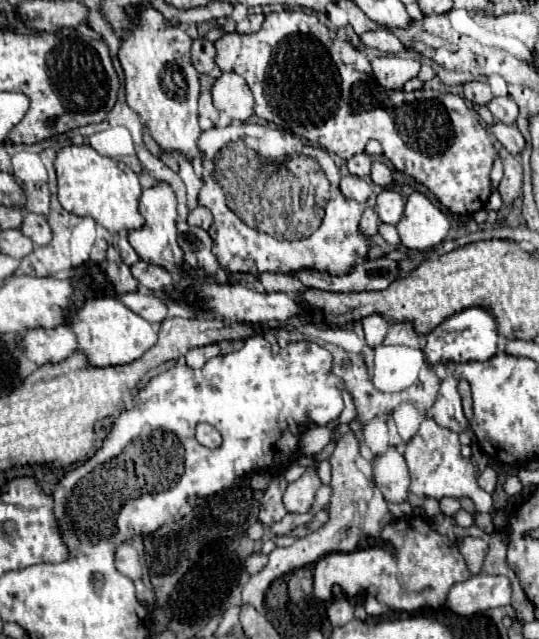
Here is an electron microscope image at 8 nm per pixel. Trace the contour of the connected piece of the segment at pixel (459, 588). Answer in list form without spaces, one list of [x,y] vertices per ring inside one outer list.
[[[479,574],[465,582],[453,584],[447,592],[445,606],[457,616],[473,616],[477,612],[507,606],[511,600],[511,584],[505,576]]]

